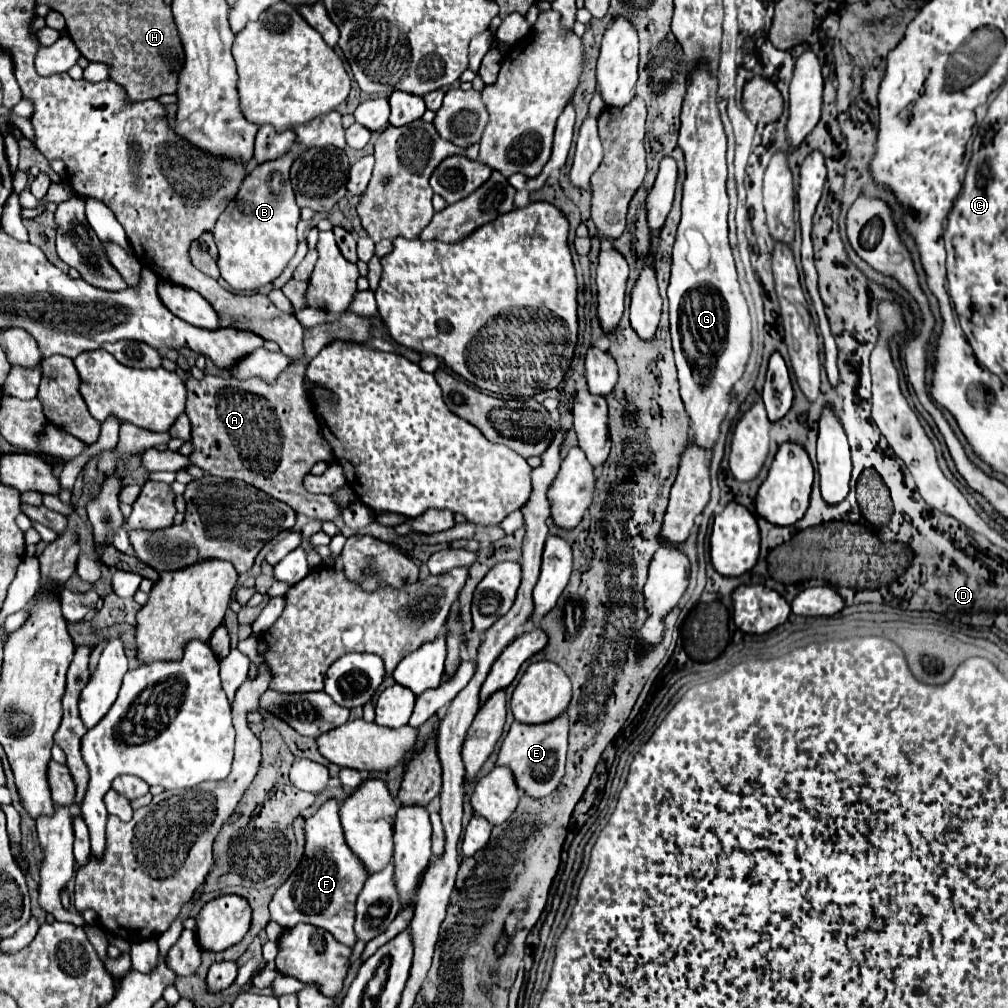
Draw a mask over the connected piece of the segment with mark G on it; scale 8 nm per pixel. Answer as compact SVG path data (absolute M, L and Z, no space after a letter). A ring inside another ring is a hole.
M699 66L691 74L691 84L685 94L679 130L679 148L685 152L687 178L683 184L683 216L677 230L677 240L673 246L671 282L667 288L669 296L669 330L673 338L675 364L679 370L681 400L691 418L689 438L695 446L713 452L719 440L719 428L731 404L731 390L735 382L743 376L745 364L751 354L751 318L747 310L745 296L741 292L737 270L727 240L727 206L729 198L725 192L727 164L725 164L725 132L717 110L717 78L707 66Z

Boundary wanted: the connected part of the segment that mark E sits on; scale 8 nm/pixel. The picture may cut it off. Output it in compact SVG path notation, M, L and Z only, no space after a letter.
M563 714L561 718L555 718L553 722L535 724L535 726L513 722L507 736L503 738L495 766L507 766L513 772L517 788L521 788L533 800L545 798L553 794L563 780L567 732L569 732L567 714Z

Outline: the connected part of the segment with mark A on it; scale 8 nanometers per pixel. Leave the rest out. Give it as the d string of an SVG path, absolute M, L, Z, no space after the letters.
M343 314L335 322L319 324L315 328L309 328L303 336L303 348L305 354L301 360L289 364L273 384L267 384L263 378L249 378L249 380L237 380L233 376L221 378L221 376L205 376L201 382L195 378L187 380L187 408L185 414L191 420L193 432L191 432L191 442L195 446L195 452L189 456L193 458L193 464L199 466L201 470L229 478L229 480L243 480L265 494L273 498L281 498L281 502L287 502L293 506L299 514L305 514L309 518L319 518L319 520L333 520L341 508L331 500L331 496L326 494L311 494L303 488L303 476L309 472L309 468L319 461L334 461L331 447L325 438L321 438L317 418L309 406L309 396L307 390L303 388L303 376L307 362L323 350L329 340L355 340L355 342L367 342L373 338L371 332L373 324L367 316L357 316L357 314Z

